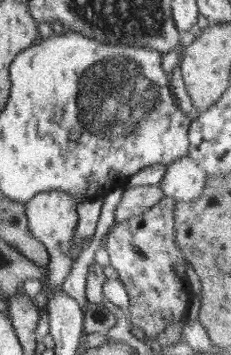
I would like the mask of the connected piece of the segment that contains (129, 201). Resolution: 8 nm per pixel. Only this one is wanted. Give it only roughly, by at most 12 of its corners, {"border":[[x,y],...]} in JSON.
{"border":[[158,185],[125,186],[114,225],[144,214],[163,198]]}

